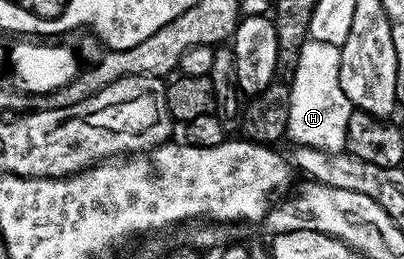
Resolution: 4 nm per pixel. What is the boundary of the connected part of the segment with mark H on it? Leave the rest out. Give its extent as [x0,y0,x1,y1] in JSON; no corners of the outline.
[288,39,354,152]

